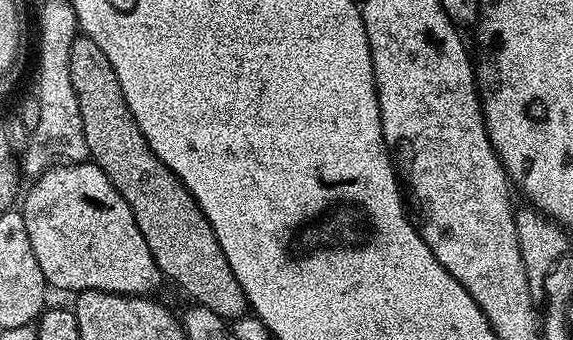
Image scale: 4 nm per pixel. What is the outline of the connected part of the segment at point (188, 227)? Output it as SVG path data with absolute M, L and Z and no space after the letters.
M77 36L73 40L73 48L69 50L69 80L73 80L73 92L77 92L81 128L85 128L85 144L90 161L99 166L105 176L109 176L113 188L117 188L125 204L129 204L133 220L137 220L137 228L141 228L141 236L145 236L145 244L149 244L149 252L153 252L153 260L164 279L171 281L172 278L191 297L192 303L209 308L209 312L217 312L217 316L228 320L242 318L249 310L247 300L233 276L233 268L229 268L225 260L225 252L221 252L221 244L217 244L217 236L209 220L205 220L197 200L193 200L185 184L181 184L179 177L159 159L153 148L149 148L141 128L137 128L137 120L133 120L133 112L129 112L129 104L125 104L113 64L109 64L105 52L101 52L91 38Z

